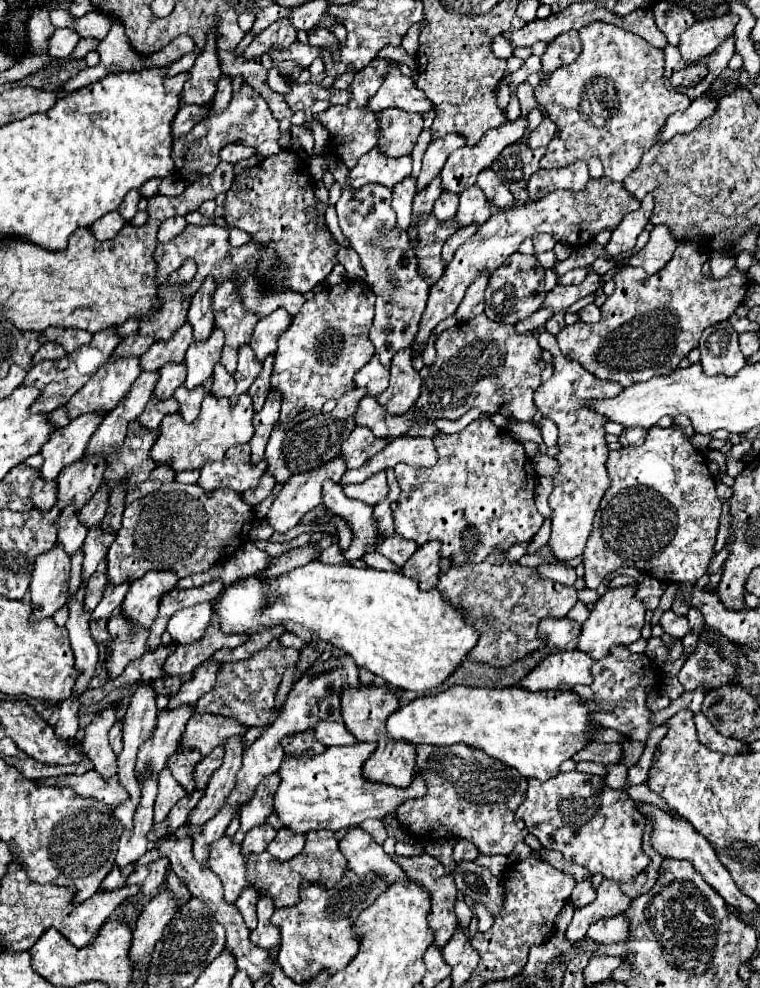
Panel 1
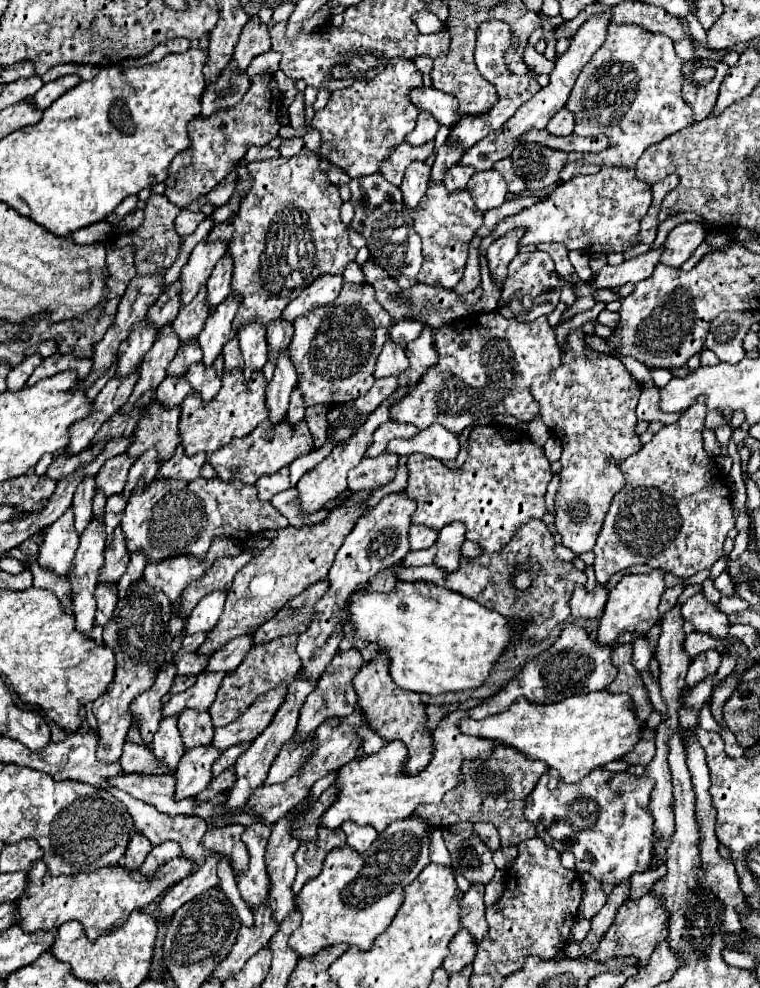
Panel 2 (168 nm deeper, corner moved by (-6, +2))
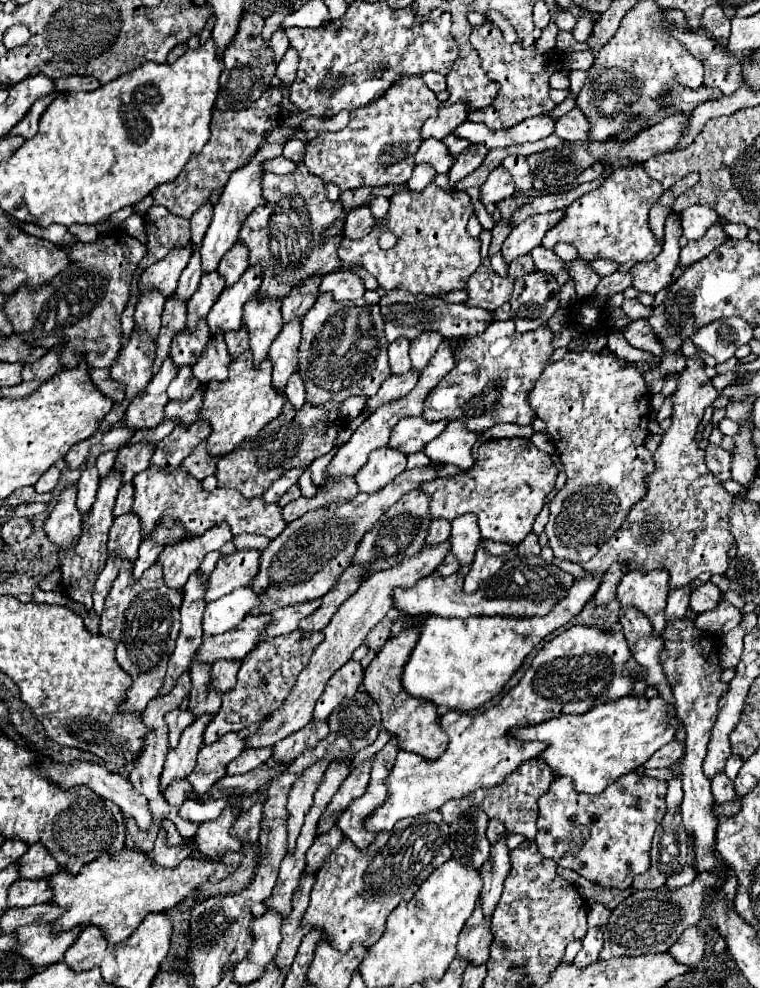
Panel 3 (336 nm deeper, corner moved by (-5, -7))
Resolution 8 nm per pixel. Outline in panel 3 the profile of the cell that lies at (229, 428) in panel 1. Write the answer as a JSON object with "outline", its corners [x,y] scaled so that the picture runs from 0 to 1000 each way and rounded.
{"outline":[[[328,354],[320,356],[304,366],[299,385],[293,387],[280,385],[272,389],[262,425],[270,425],[278,429],[278,439],[272,443],[275,457],[283,462],[291,462],[314,453],[325,443],[336,443],[336,439],[341,439],[341,435],[351,427],[362,425],[370,419],[375,407],[378,407],[375,399],[359,391],[357,364],[346,364],[343,370],[333,370],[330,356]]]}

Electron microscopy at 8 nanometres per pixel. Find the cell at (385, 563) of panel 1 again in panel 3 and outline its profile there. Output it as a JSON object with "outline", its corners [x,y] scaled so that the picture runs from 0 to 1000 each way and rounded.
{"outline":[[[591,561],[591,563],[586,565],[586,569],[583,569],[583,573],[578,573],[575,579],[578,579],[580,583],[593,583],[593,581],[599,581],[604,575],[607,575],[604,567],[601,567],[596,561]]]}

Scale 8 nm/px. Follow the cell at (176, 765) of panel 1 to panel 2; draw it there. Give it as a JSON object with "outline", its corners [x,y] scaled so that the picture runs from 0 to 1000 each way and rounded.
{"outline":[[[245,718],[234,726],[234,738],[237,738],[242,758],[253,758],[261,754],[276,754],[279,752],[282,734],[276,730],[274,720],[258,722],[255,718]]]}

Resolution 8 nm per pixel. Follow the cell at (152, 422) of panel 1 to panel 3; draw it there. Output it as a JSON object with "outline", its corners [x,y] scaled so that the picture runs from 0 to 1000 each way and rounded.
{"outline":[[[241,370],[233,379],[233,383],[222,389],[220,399],[225,405],[243,405],[251,403],[251,399],[262,393],[262,385],[254,383],[251,379],[251,370]]]}

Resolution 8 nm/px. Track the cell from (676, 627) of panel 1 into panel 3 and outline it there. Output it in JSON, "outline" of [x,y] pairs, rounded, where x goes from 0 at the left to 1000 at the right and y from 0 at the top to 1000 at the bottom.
{"outline":[[[928,589],[909,599],[907,615],[922,621],[922,619],[938,617],[946,611],[946,605],[949,605],[949,597],[938,589]]]}

